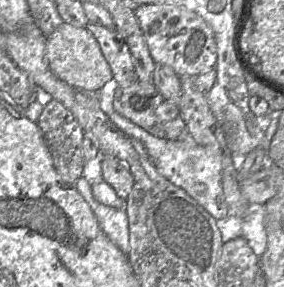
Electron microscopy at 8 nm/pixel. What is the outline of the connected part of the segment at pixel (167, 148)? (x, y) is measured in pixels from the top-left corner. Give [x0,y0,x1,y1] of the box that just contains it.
[96,79,228,220]

